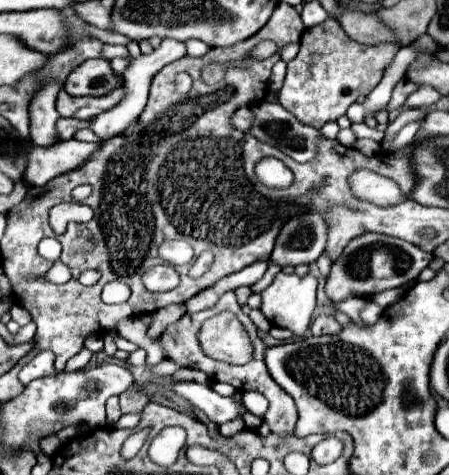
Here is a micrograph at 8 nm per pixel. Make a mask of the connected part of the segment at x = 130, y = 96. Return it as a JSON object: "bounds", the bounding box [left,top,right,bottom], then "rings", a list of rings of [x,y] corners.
{"bounds":[91,39,185,139],"rings":[[[163,39],[163,43],[149,55],[139,55],[139,57],[127,57],[129,65],[127,69],[123,71],[123,89],[125,89],[125,95],[121,99],[121,103],[117,103],[113,109],[97,115],[93,121],[91,121],[91,131],[95,135],[99,135],[99,139],[111,139],[115,137],[115,133],[123,133],[123,129],[127,129],[133,121],[137,121],[137,117],[141,115],[141,111],[145,109],[147,105],[147,95],[149,95],[149,87],[151,87],[151,81],[153,77],[171,61],[175,59],[181,59],[185,55],[185,45],[181,41],[175,41],[175,39]]]}

